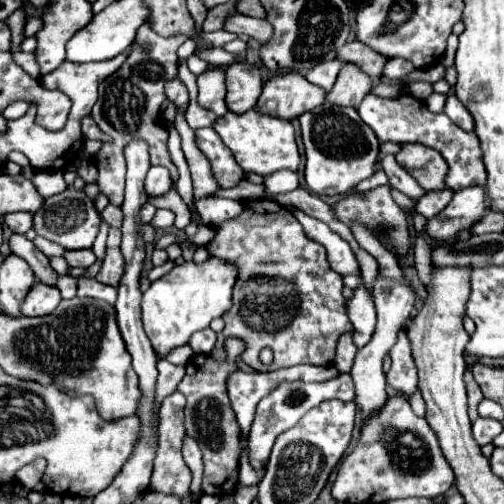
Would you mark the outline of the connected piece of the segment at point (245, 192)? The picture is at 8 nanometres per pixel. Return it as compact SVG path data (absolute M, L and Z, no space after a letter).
M243 180L233 188L225 190L221 189L212 195L233 200L248 199L253 197L262 198L264 195L264 186L263 184L253 184L247 180Z

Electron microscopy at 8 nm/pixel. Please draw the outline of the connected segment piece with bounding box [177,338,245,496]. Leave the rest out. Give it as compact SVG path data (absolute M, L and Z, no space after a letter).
M227 338L225 360L215 360L209 354L197 354L191 364L187 364L187 372L179 382L179 392L185 394L185 430L193 436L203 452L203 494L227 496L235 490L239 480L239 450L241 450L241 428L235 420L235 412L227 394L227 378L237 370L237 357L243 352L243 342L237 338Z

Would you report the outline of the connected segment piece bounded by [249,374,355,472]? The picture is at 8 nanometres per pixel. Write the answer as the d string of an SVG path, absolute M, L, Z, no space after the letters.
M341 374L333 380L327 380L327 382L281 382L277 388L273 388L273 392L269 392L259 404L257 404L257 414L255 414L255 420L253 420L253 426L251 426L251 432L249 432L249 446L251 446L251 464L253 468L259 472L269 454L271 454L271 448L275 444L275 438L285 432L287 428L295 426L307 410L315 408L317 404L325 402L325 400L341 400L341 402L351 402L355 398L355 386L353 386L353 380L349 374Z

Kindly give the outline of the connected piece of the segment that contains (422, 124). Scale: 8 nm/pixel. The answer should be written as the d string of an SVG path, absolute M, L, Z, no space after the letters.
M369 94L357 110L361 120L375 130L381 142L387 142L387 140L400 143L417 142L441 152L441 156L449 164L449 174L447 174L449 189L459 190L471 184L485 186L487 172L483 168L483 154L479 148L479 140L475 140L475 132L461 130L457 124L451 122L449 116L429 112L427 106L421 100L413 98L411 94L403 94L399 98L381 98L381 96Z

